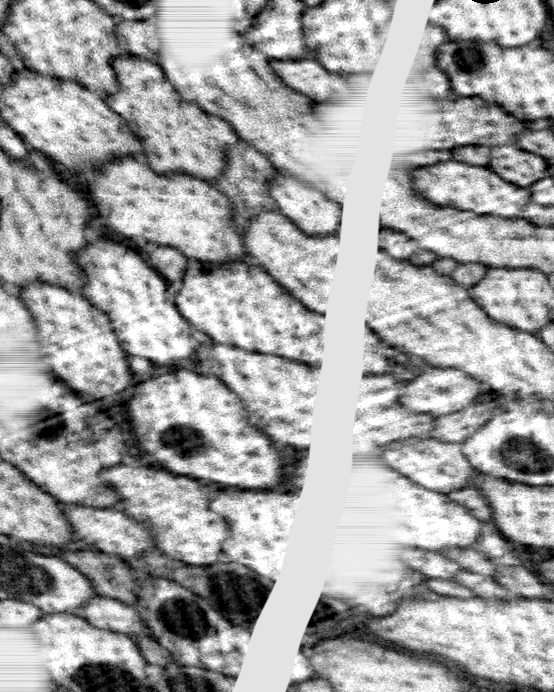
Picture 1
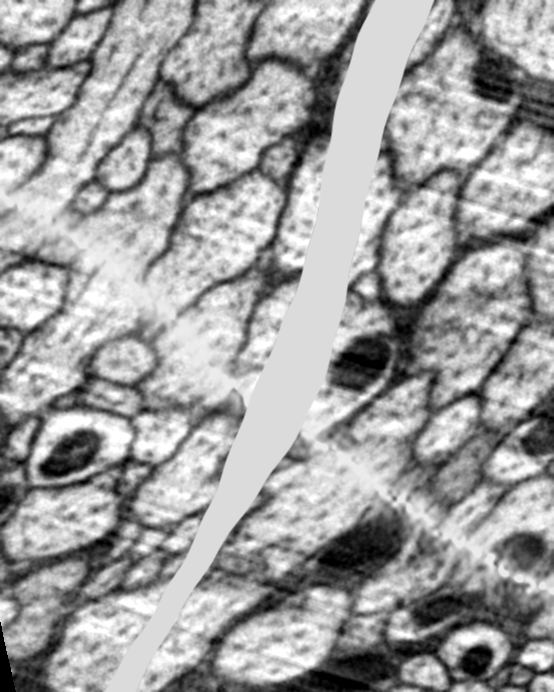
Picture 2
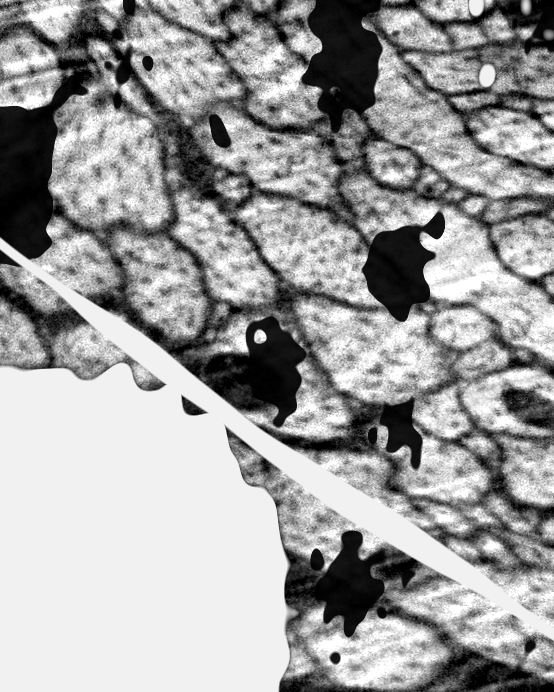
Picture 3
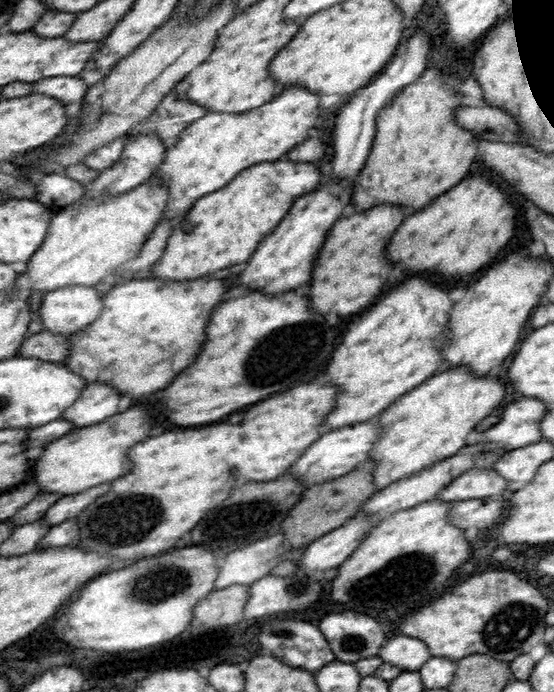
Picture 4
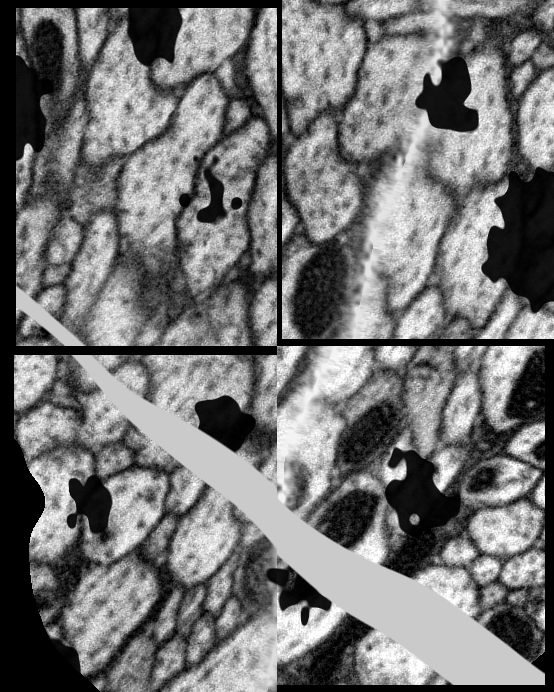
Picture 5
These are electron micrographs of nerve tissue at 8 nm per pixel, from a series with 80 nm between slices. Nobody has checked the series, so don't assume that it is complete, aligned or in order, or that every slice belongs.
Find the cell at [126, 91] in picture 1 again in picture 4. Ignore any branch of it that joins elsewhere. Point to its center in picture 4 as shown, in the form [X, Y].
[235, 79]

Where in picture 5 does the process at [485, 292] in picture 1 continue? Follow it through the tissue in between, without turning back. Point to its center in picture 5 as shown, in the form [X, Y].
[27, 375]

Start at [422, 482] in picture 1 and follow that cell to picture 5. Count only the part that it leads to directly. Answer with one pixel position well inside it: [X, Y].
[189, 481]

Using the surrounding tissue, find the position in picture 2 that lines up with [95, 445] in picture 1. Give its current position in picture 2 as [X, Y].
[444, 335]

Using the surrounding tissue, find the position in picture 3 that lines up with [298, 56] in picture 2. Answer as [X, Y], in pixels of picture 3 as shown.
[188, 96]

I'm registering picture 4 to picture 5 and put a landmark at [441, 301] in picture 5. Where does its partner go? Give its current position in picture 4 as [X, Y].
[356, 449]

